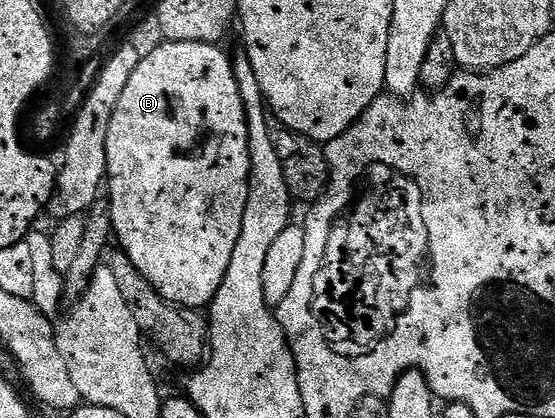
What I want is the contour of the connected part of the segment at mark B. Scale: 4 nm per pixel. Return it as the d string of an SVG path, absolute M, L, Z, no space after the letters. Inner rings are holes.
M161 42L149 53L143 55L136 66L132 78L128 78L128 86L124 86L124 94L120 94L120 102L116 102L116 110L112 114L112 122L108 126L108 142L106 143L106 175L108 188L110 184L110 217L114 227L113 239L117 247L125 252L126 257L148 278L154 291L160 293L168 302L176 302L185 308L205 309L216 298L216 290L224 282L224 274L228 274L228 262L232 262L232 254L236 250L236 242L242 233L242 223L246 217L246 203L250 189L250 159L248 158L248 122L246 107L240 98L240 86L236 86L236 74L230 65L231 57L225 56L217 44L204 42Z

